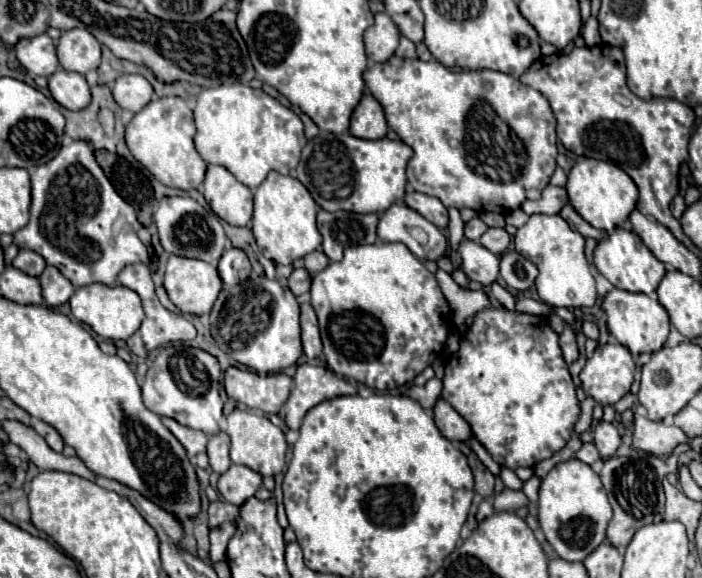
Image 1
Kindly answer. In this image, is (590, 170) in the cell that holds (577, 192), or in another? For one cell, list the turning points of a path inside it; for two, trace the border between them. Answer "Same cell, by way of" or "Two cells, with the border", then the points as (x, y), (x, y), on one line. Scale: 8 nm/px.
Same cell, by way of (585, 183)

